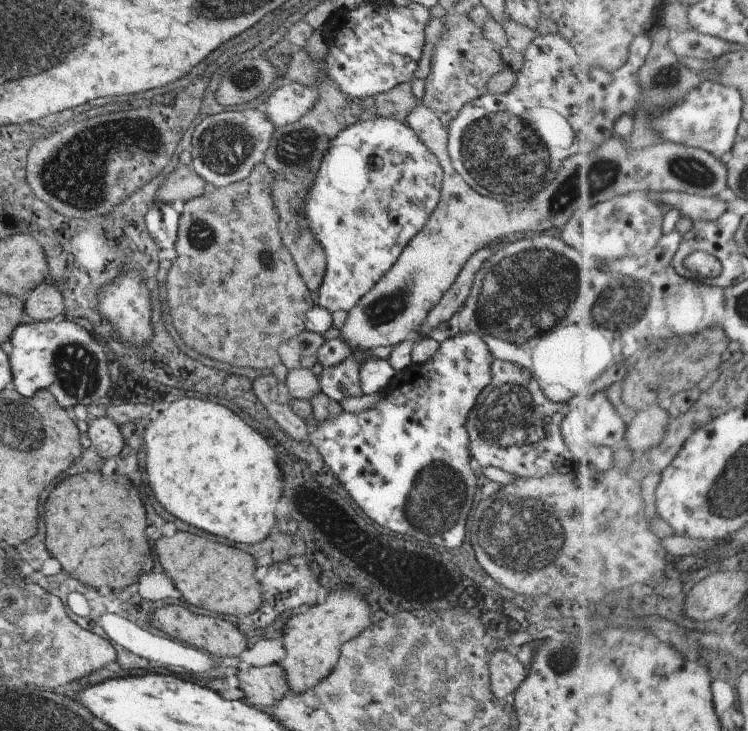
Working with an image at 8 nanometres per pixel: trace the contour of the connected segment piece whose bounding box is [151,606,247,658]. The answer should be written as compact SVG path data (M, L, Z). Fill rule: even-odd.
M163 606L157 608L151 620L158 630L161 630L168 638L176 638L182 640L190 646L194 646L202 650L208 650L210 654L216 656L230 656L234 658L240 656L246 648L246 636L234 623L222 620L222 618L213 618L206 614L197 614L190 612L186 606Z

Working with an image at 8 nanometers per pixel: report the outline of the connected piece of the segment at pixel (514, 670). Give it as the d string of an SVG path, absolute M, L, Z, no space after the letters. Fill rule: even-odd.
M498 649L491 657L490 681L494 695L504 700L526 678L527 669L517 656Z

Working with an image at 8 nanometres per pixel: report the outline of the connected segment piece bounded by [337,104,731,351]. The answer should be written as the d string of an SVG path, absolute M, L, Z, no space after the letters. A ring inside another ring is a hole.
M420 104L413 108L413 111L407 116L407 124L420 137L428 150L436 156L443 168L441 195L439 203L429 216L425 227L407 244L393 267L359 300L352 310L349 310L346 324L340 329L342 336L337 340L348 343L349 347L358 348L358 350L366 351L369 348L376 348L376 346L394 346L394 344L400 344L409 339L424 322L432 308L440 302L442 295L454 284L467 260L479 248L494 244L492 240L502 242L504 238L514 238L525 234L557 232L568 222L575 210L591 209L620 194L678 191L722 198L731 192L729 165L707 150L664 140L653 147L638 151L634 143L636 136L620 138L614 135L594 154L574 154L566 158L557 176L530 199L519 200L515 203L505 199L485 197L470 188L453 167L447 149L448 128L442 125L439 115Z

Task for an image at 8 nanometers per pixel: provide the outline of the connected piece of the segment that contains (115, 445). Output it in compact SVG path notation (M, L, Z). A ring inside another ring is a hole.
M106 416L89 421L88 434L92 448L99 456L106 459L120 454L126 443L120 427Z

